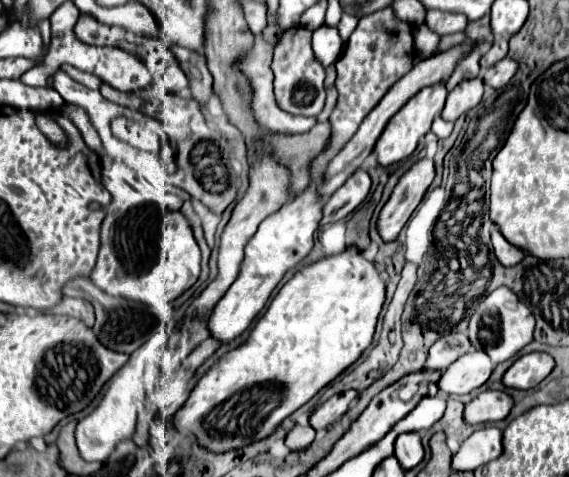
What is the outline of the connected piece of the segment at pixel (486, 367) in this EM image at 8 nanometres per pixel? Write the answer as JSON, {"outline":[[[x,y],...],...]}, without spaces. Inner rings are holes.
{"outline":[[[468,352],[450,364],[438,382],[440,394],[468,394],[480,388],[492,374],[492,364],[484,352]]]}

